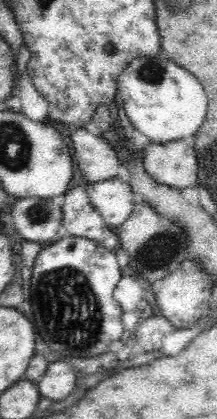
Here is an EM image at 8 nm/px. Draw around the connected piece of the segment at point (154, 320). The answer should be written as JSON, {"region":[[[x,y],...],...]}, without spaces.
{"region":[[[150,316],[140,318],[135,334],[137,350],[143,352],[156,351],[162,339],[175,327],[164,316]]]}

